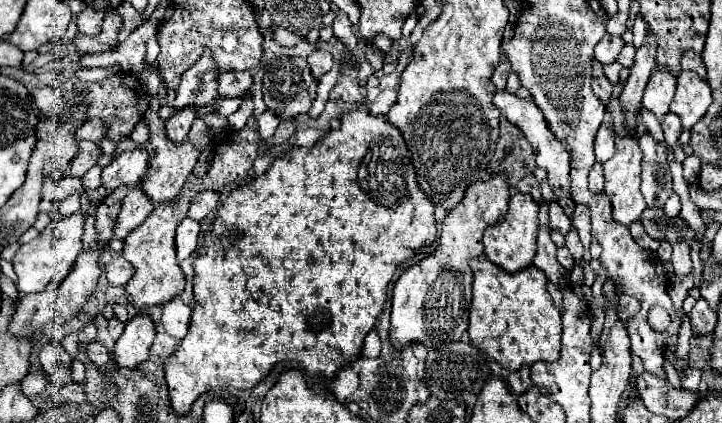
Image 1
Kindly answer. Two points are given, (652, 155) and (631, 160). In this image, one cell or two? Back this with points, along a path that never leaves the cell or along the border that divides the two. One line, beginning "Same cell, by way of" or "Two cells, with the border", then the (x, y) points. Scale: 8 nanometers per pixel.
Two cells, with the border (638, 138), (641, 150), (643, 151), (643, 159), (641, 162), (642, 180), (640, 185), (640, 191), (642, 192), (643, 198), (646, 202), (646, 207)

